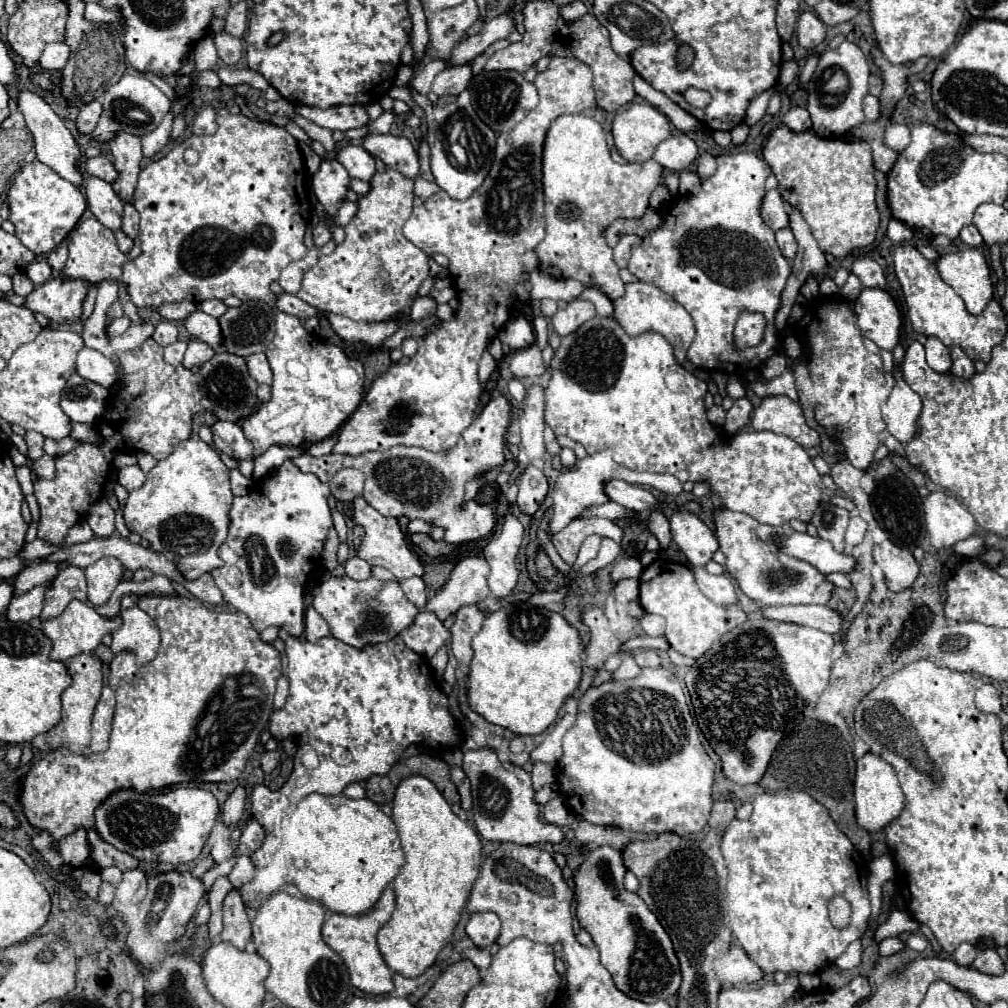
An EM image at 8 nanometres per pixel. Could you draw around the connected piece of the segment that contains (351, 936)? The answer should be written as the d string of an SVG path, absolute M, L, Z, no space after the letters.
M386 887L382 897L376 901L376 905L370 911L366 911L362 915L332 913L322 925L322 937L346 963L352 985L370 995L388 995L394 989L394 983L392 983L394 973L384 963L382 955L378 951L378 945L376 945L376 933L390 919L392 911L394 911L394 889Z

